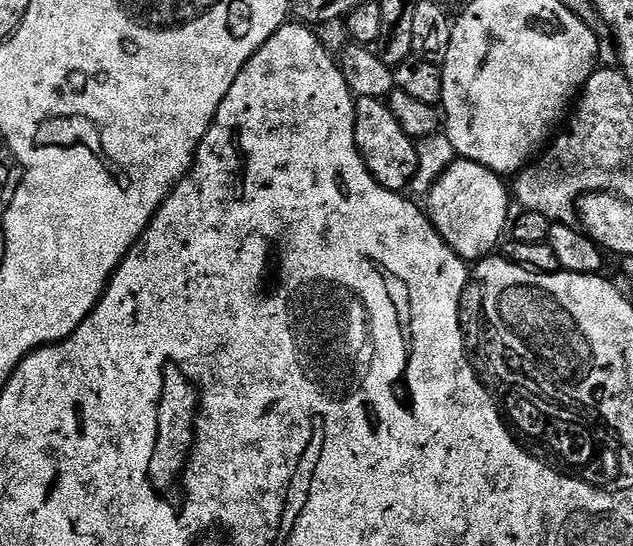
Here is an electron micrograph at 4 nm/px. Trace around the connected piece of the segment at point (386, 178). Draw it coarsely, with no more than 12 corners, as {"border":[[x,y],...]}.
{"border":[[355,98],[355,143],[369,172],[403,192],[411,138],[382,98]]}

